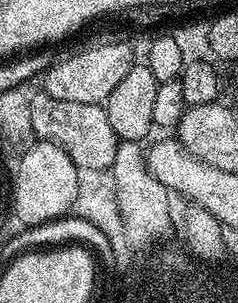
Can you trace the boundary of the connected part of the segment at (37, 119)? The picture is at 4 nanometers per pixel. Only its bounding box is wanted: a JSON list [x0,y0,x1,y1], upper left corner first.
[28,92,118,171]

